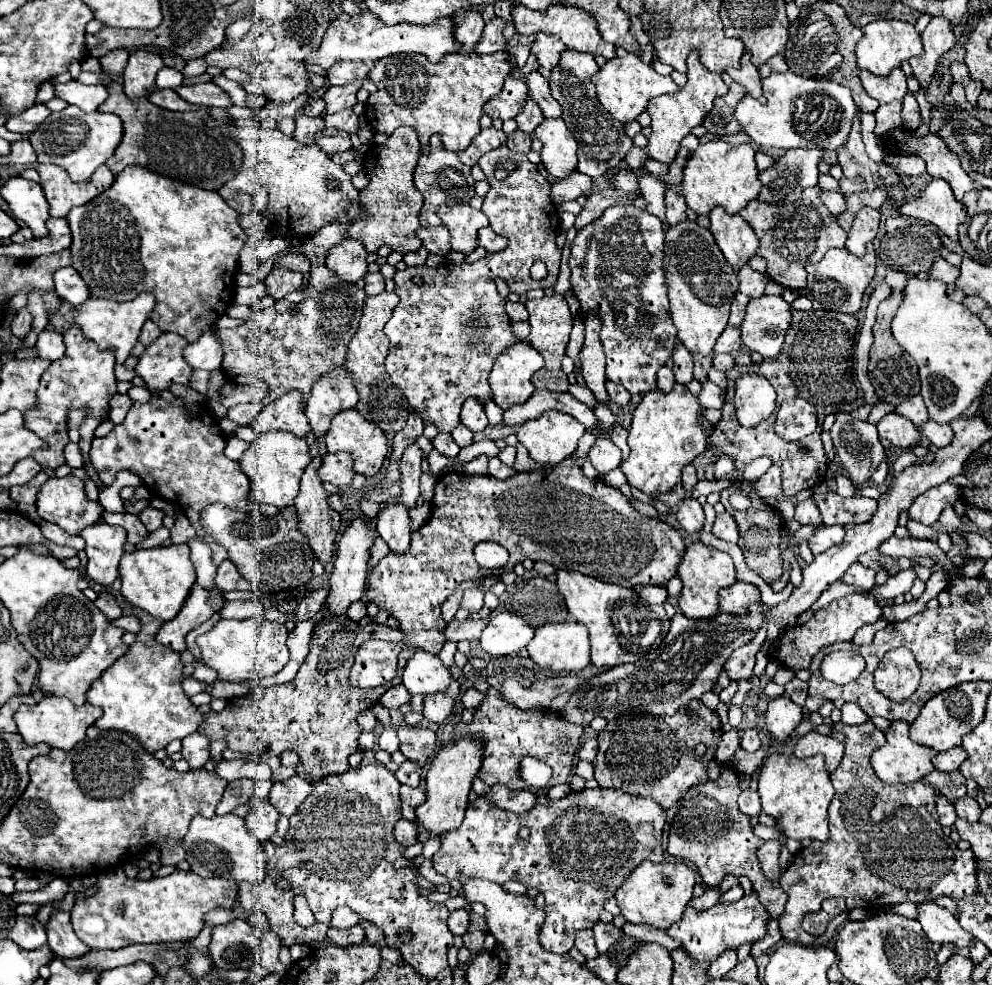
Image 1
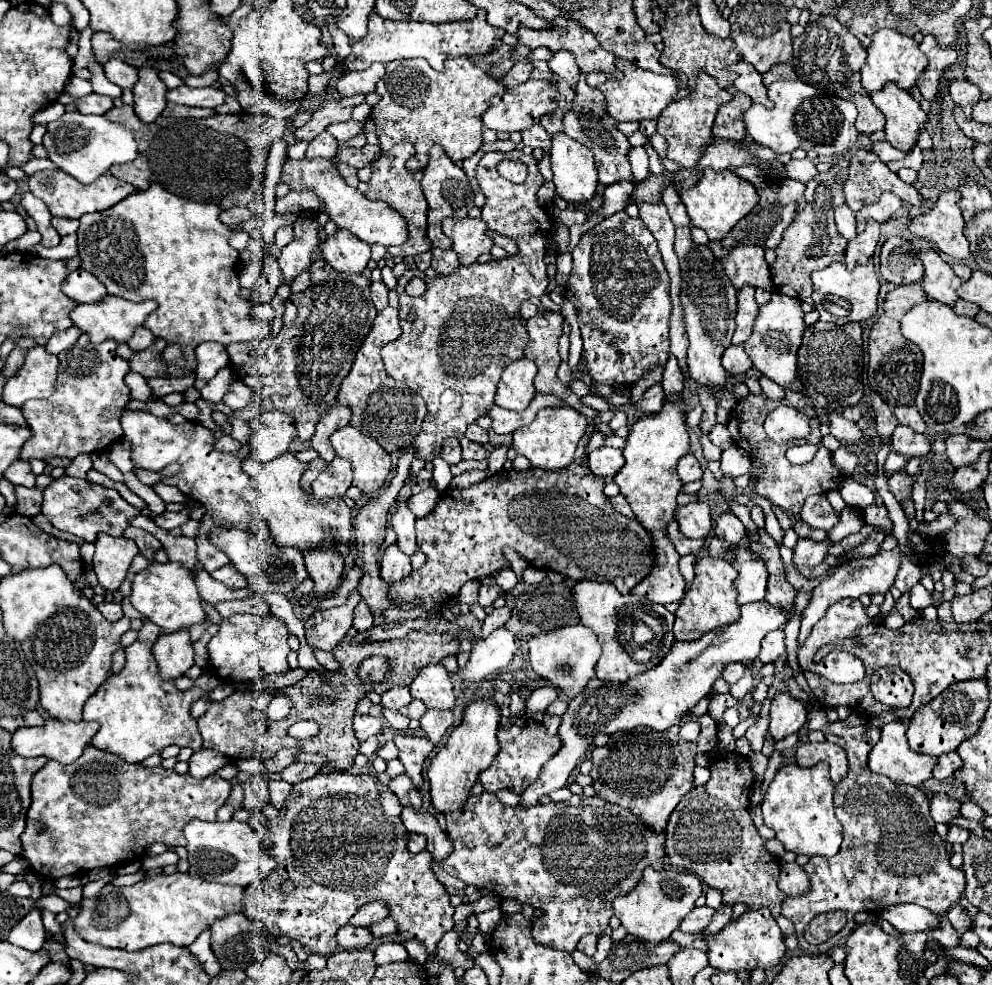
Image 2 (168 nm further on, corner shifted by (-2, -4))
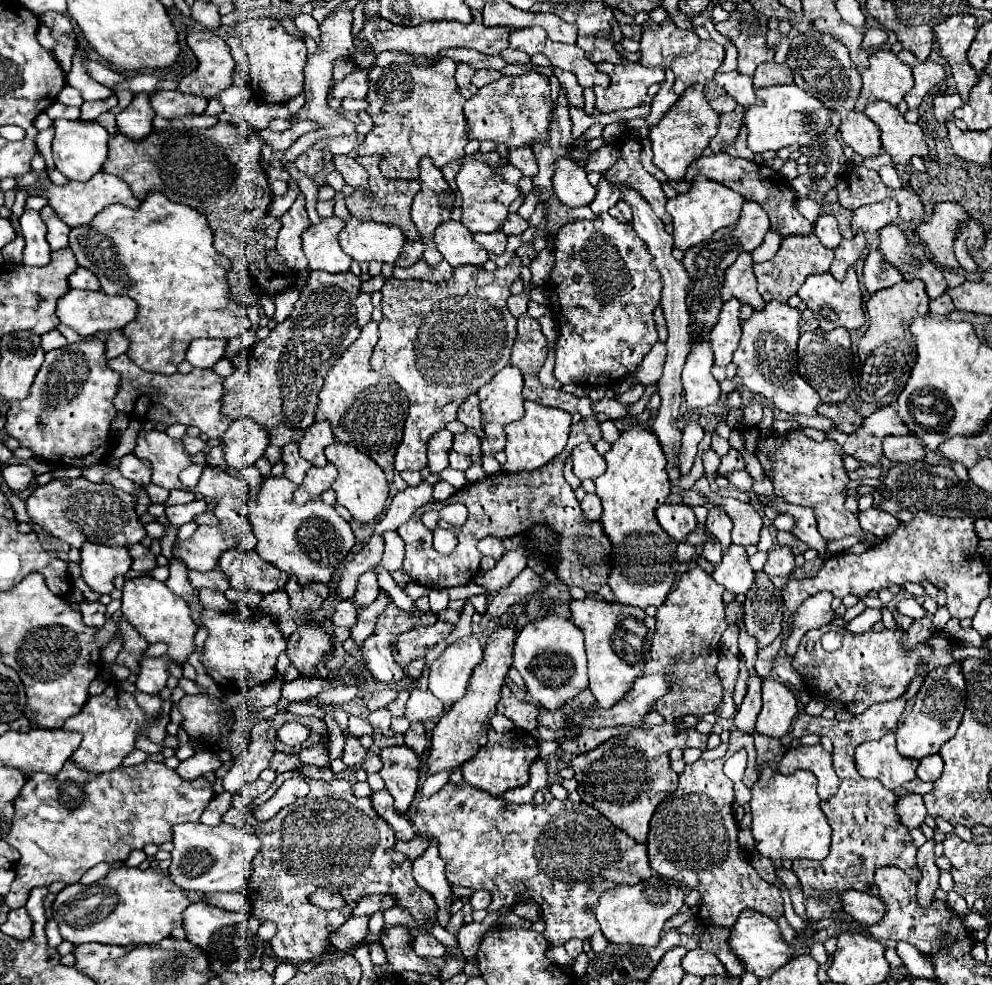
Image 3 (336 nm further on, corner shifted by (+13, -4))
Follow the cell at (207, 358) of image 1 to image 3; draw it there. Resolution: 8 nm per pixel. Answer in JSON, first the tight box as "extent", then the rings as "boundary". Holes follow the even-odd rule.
{"extent":[185,338,227,368],"boundary":[[[197,338],[189,344],[185,360],[193,368],[213,368],[213,364],[225,356],[225,350],[227,350],[227,340]]]}

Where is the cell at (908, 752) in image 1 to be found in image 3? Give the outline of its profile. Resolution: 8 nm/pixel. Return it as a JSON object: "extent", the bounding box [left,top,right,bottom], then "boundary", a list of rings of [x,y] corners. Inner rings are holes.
{"extent":[855,734,919,790],"boundary":[[[885,734],[881,740],[863,742],[855,752],[857,772],[863,778],[877,778],[885,788],[895,790],[903,782],[915,778],[919,760],[905,758],[895,748],[895,734]]]}

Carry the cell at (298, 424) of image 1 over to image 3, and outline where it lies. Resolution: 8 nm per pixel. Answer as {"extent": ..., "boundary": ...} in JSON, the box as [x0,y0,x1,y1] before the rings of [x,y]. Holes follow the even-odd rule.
{"extent":[221,418,269,470],"boundary":[[[249,418],[235,420],[221,438],[223,454],[229,468],[239,470],[245,466],[253,466],[263,456],[269,444],[267,440],[269,440],[269,432],[265,430],[265,426]]]}

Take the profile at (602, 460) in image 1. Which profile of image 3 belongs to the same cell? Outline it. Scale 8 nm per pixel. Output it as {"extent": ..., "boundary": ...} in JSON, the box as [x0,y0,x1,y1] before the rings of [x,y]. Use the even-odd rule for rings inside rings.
{"extent":[571,442,605,480],"boundary":[[[589,442],[577,444],[573,448],[573,452],[571,452],[571,460],[573,460],[573,472],[581,480],[585,480],[585,478],[593,480],[601,472],[605,472],[605,460],[603,460],[603,456]]]}

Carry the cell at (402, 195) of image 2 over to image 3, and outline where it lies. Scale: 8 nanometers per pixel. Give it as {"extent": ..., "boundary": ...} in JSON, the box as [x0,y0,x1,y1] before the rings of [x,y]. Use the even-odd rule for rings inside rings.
{"extent":[345,156,421,240],"boundary":[[[357,156],[357,162],[367,170],[369,174],[369,186],[371,186],[371,192],[373,192],[373,198],[365,198],[363,194],[357,194],[353,192],[345,204],[347,204],[347,210],[361,218],[361,220],[383,220],[385,224],[389,226],[397,226],[407,240],[419,240],[419,232],[409,216],[409,210],[411,210],[411,202],[413,202],[413,196],[421,190],[419,182],[417,180],[389,180],[381,174],[379,170],[379,160],[377,156]]]}

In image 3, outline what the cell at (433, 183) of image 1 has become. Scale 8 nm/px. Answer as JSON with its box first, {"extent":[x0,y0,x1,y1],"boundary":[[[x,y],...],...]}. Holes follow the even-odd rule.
{"extent":[411,158,455,266],"boundary":[[[423,158],[421,164],[419,164],[419,170],[421,170],[421,176],[419,176],[419,184],[421,184],[421,190],[417,192],[417,196],[413,198],[413,204],[411,204],[411,220],[415,222],[419,234],[421,234],[421,242],[425,244],[425,252],[423,252],[423,260],[429,264],[429,266],[437,266],[443,256],[441,252],[437,250],[435,242],[433,242],[433,232],[435,228],[441,224],[441,222],[449,222],[451,218],[451,210],[453,210],[453,202],[455,202],[455,192],[449,188],[449,184],[445,182],[441,170],[433,164],[431,158]]]}

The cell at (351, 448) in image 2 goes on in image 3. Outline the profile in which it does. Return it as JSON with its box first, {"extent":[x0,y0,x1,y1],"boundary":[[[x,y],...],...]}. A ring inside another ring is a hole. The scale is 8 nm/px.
{"extent":[325,442,389,524],"boundary":[[[341,442],[327,446],[325,456],[339,472],[335,482],[331,484],[331,488],[337,494],[337,502],[345,506],[349,514],[361,524],[373,522],[377,516],[381,516],[381,512],[387,506],[387,496],[389,496],[389,484],[383,470],[367,454],[361,454],[359,450],[353,450],[353,446],[345,446]]]}

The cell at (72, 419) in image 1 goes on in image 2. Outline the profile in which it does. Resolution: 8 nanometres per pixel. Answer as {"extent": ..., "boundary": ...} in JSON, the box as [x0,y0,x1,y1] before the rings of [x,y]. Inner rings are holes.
{"extent":[66,454,92,478],"boundary":[[[80,454],[72,460],[72,464],[66,468],[66,474],[68,476],[74,476],[74,478],[82,478],[86,476],[86,472],[92,468],[92,460],[88,454]]]}

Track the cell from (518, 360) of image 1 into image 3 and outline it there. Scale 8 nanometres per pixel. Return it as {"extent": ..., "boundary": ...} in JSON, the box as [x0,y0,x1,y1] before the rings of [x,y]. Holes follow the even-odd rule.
{"extent":[477,366,525,456],"boundary":[[[507,366],[501,372],[497,372],[485,386],[481,386],[481,390],[477,392],[479,400],[481,400],[481,418],[485,420],[483,432],[483,456],[493,456],[497,452],[501,452],[505,448],[505,424],[523,418],[523,402],[525,398],[521,396],[523,390],[523,376],[521,370],[517,370],[515,366]]]}

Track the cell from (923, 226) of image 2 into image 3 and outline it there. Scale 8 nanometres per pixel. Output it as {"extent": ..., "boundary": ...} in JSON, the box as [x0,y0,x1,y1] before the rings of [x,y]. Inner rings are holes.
{"extent":[917,202,969,268],"boundary":[[[941,202],[935,204],[935,212],[929,222],[917,226],[917,234],[927,244],[935,260],[945,268],[959,268],[959,262],[953,254],[953,242],[957,240],[957,232],[961,224],[969,222],[969,214],[957,202]]]}

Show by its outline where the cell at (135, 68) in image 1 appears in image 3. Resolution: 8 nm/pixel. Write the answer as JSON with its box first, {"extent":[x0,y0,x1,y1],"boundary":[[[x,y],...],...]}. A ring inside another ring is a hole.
{"extent":[117,94,155,140],"boundary":[[[135,94],[133,102],[117,114],[119,132],[133,140],[145,140],[147,134],[153,130],[155,112],[149,102],[149,94]]]}

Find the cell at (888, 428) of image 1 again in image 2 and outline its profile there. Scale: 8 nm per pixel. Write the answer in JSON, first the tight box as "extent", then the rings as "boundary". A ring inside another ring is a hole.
{"extent":[890,424,930,458],"boundary":[[[902,424],[896,426],[890,444],[892,444],[892,450],[902,454],[904,458],[922,458],[930,452],[930,442],[926,440],[926,436]]]}

